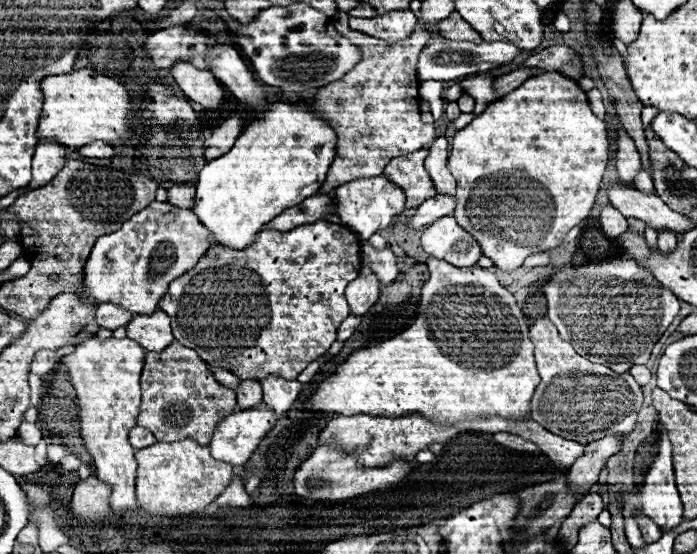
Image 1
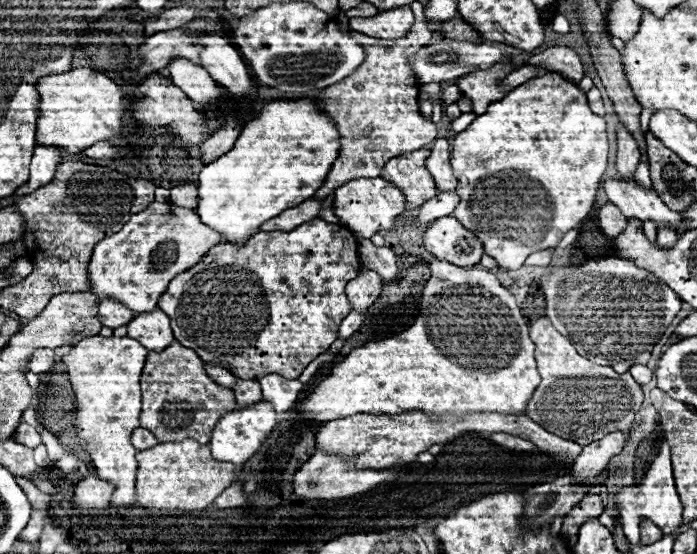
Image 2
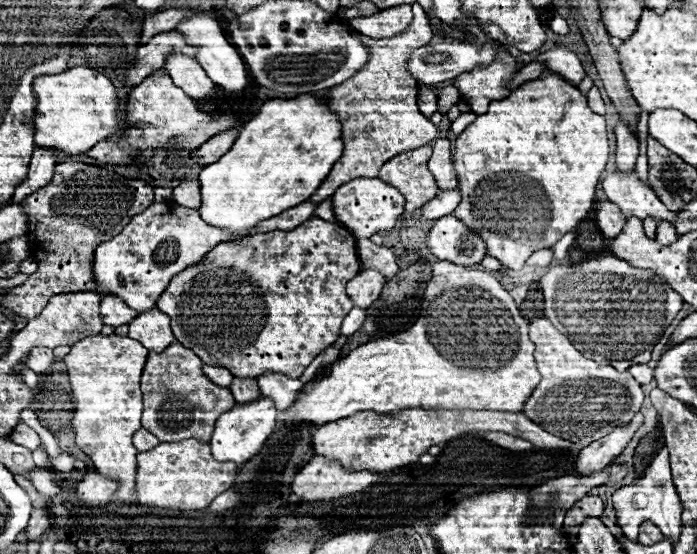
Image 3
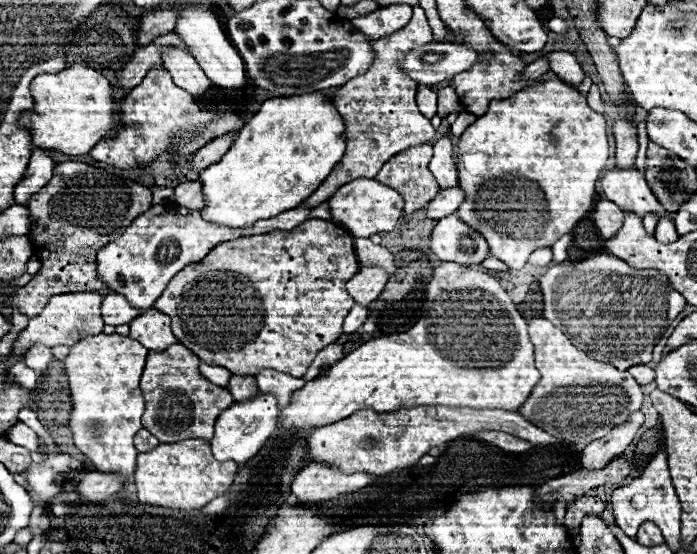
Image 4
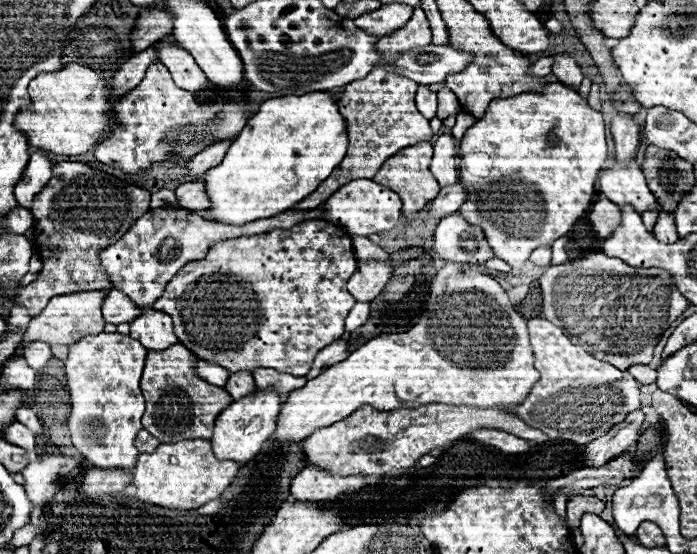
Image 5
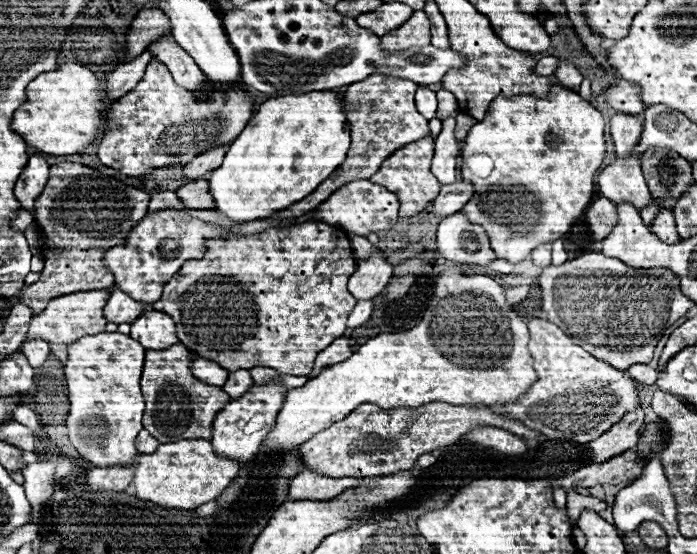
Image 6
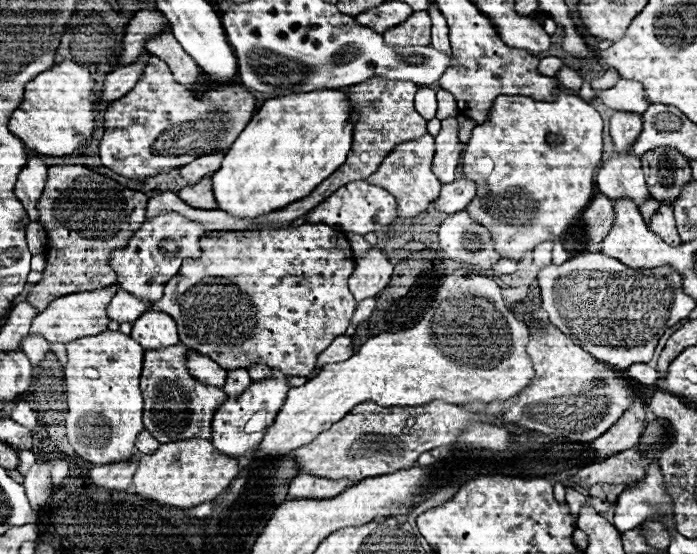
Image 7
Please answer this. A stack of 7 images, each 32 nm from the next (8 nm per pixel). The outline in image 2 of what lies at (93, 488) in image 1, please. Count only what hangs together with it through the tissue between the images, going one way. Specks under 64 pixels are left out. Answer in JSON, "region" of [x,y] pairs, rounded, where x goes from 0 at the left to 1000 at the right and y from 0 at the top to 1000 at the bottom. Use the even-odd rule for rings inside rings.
{"region":[[[126,856],[123,863],[115,866],[115,874],[106,884],[106,903],[109,903],[109,917],[118,921],[121,928],[141,928],[138,921],[152,921],[158,910],[158,895],[161,895],[161,870],[149,870],[146,863],[141,863],[141,856]]]}

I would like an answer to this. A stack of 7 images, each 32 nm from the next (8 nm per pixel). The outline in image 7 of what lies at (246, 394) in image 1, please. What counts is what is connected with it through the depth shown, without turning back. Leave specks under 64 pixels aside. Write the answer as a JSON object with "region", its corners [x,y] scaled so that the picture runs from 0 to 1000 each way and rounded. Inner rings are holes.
{"region":[[[330,668],[319,704],[327,715],[341,715],[344,708],[350,708],[350,700],[356,700],[356,693],[362,693],[362,682],[356,679],[356,668]]]}

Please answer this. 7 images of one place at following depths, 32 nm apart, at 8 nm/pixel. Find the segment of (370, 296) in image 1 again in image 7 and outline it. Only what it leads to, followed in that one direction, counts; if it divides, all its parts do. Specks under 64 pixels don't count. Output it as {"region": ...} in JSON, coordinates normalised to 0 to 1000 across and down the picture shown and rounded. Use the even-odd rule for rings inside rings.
{"region":[[[537,440],[534,451],[528,451],[528,458],[519,458],[516,466],[511,466],[508,491],[499,505],[502,527],[508,531],[511,545],[539,534],[545,523],[551,523],[562,498],[562,487],[565,487],[565,477],[557,469],[545,440]]]}

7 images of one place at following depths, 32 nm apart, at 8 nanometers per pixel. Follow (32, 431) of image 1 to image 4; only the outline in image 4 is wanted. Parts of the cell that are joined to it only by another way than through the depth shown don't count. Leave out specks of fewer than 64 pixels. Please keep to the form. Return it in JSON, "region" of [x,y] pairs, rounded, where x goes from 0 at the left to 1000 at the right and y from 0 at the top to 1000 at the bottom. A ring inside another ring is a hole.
{"region":[[[23,762],[20,773],[11,773],[11,780],[6,783],[6,791],[11,791],[14,798],[23,798],[29,805],[34,805],[37,812],[49,816],[55,809],[55,787],[32,762]]]}

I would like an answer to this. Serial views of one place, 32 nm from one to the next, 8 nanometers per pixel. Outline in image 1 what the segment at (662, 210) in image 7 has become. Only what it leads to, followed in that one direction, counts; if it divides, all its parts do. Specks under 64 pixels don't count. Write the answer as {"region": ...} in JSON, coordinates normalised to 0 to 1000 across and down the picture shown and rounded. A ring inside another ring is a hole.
{"region":[[[947,415],[944,419],[944,448],[947,448],[947,455],[953,455],[953,458],[964,455],[970,448],[970,437],[973,437],[973,430],[961,415]]]}

